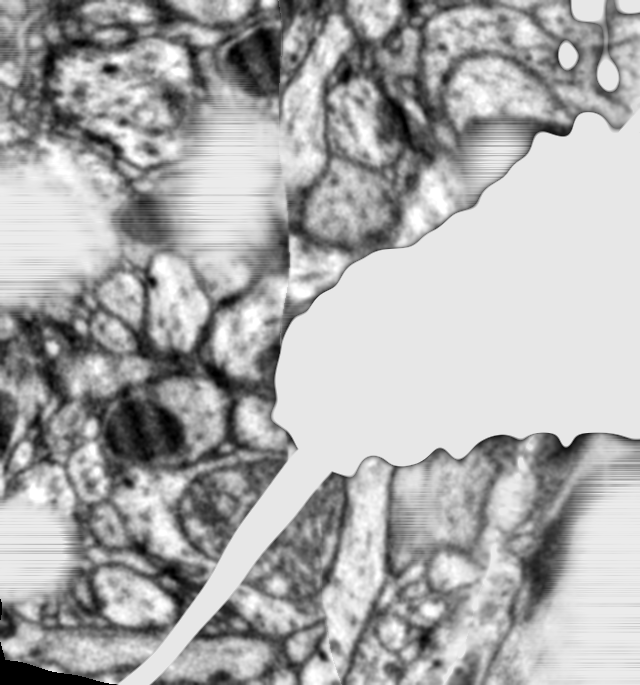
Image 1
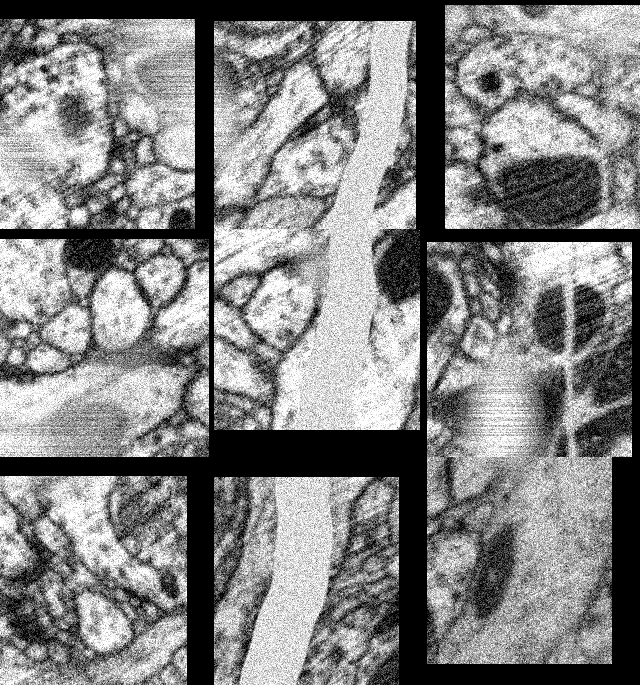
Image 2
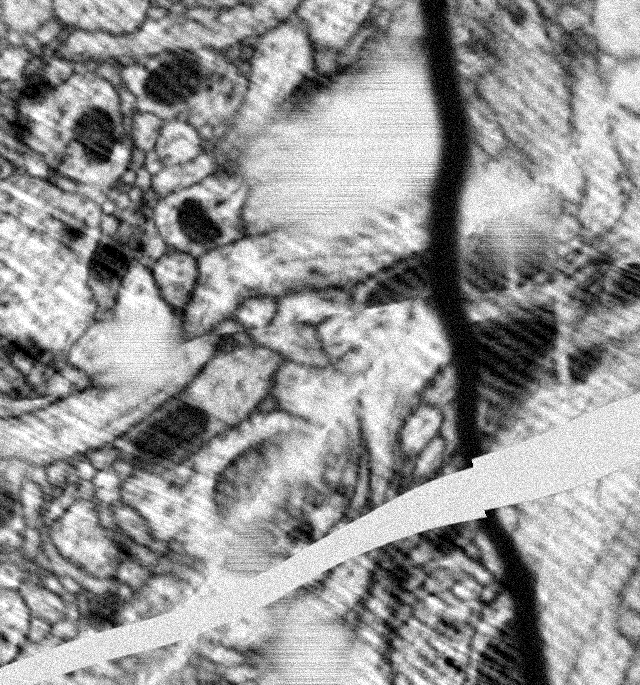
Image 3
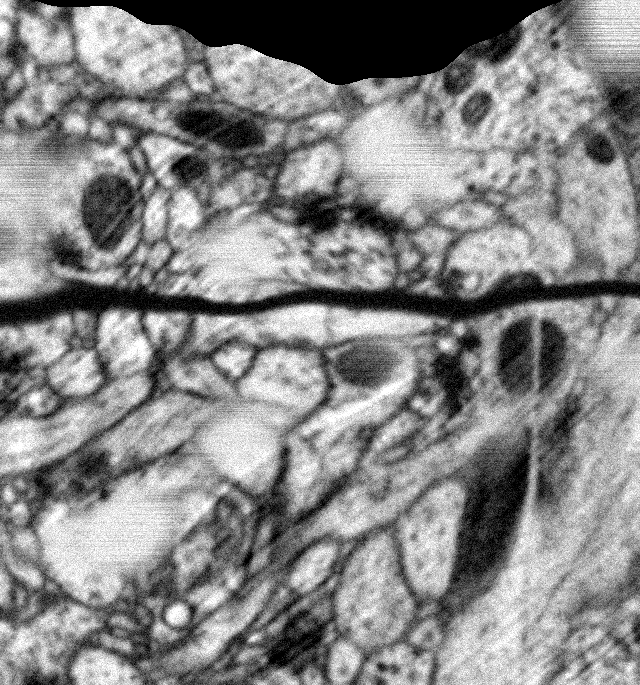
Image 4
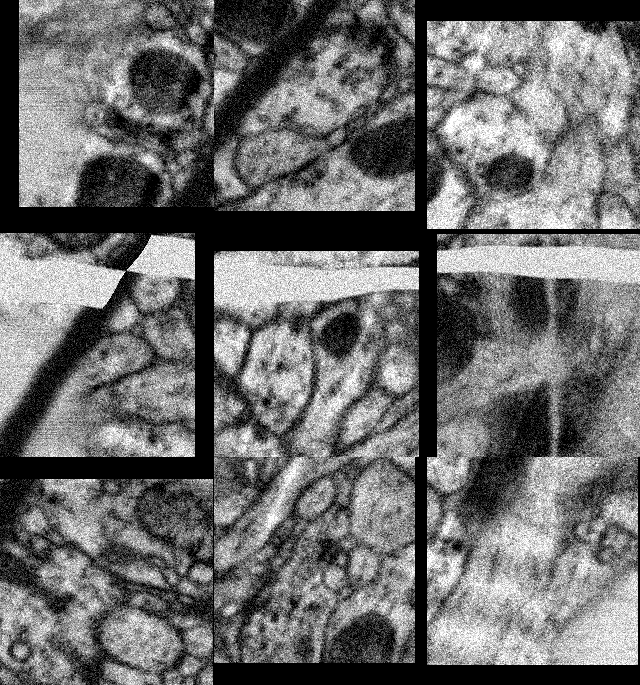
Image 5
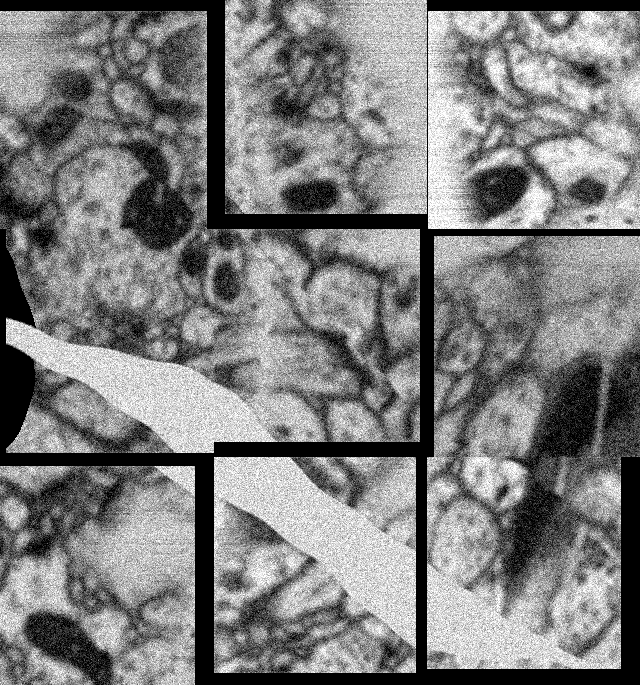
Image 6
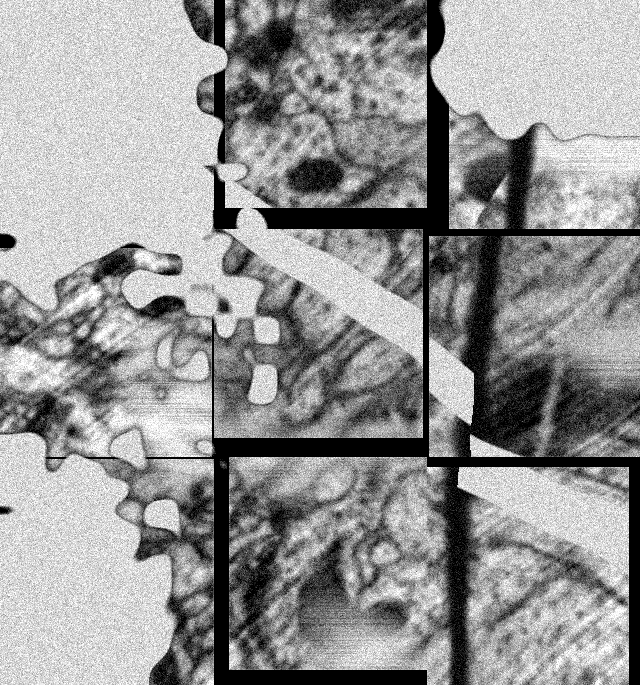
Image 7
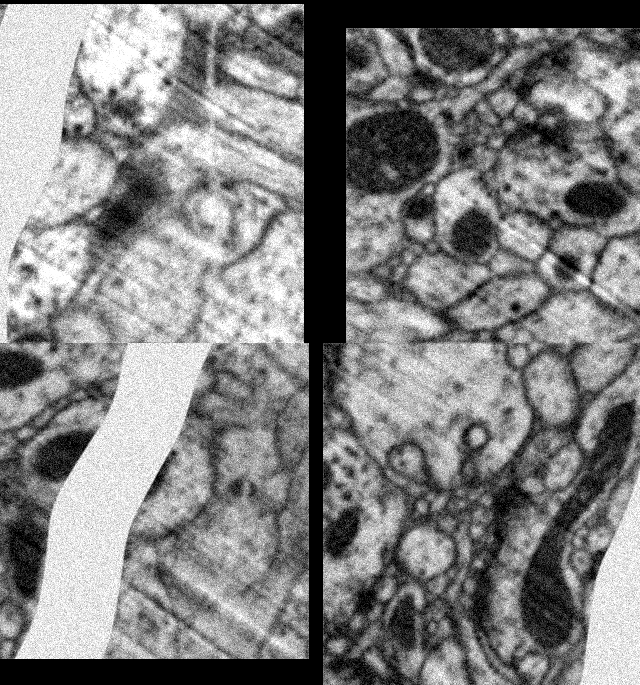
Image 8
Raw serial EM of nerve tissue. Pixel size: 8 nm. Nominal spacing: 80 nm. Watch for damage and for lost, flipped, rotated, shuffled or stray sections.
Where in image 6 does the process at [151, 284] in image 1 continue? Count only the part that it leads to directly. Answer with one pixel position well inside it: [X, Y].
[216, 263]

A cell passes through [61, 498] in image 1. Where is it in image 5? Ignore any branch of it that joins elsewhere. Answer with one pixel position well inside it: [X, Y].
[49, 605]

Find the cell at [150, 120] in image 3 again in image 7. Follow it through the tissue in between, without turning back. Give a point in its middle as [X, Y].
[233, 73]

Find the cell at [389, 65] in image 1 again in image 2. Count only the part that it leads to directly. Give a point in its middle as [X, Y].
[455, 110]

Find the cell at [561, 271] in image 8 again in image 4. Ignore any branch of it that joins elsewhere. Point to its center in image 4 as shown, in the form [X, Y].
[232, 358]

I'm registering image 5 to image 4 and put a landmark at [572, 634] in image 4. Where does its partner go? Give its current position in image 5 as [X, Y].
[592, 525]

